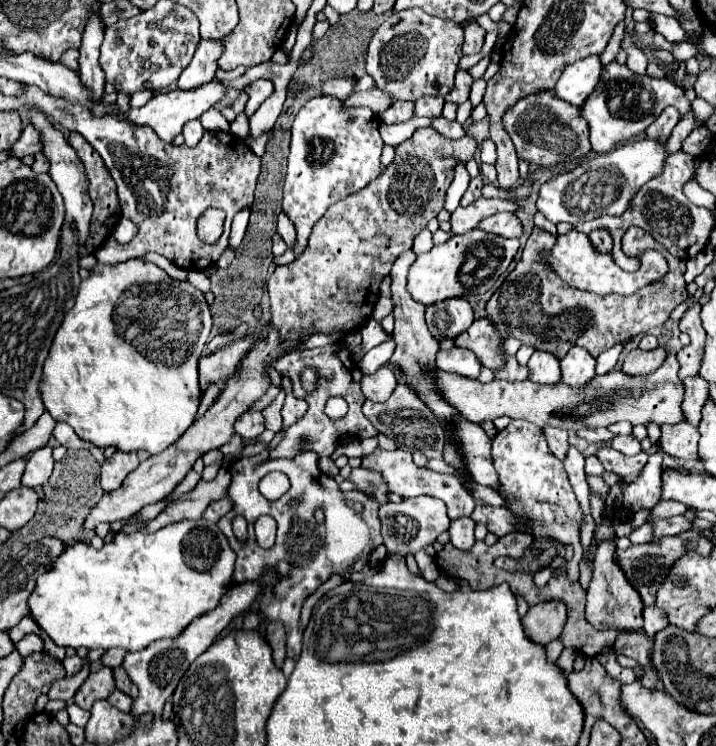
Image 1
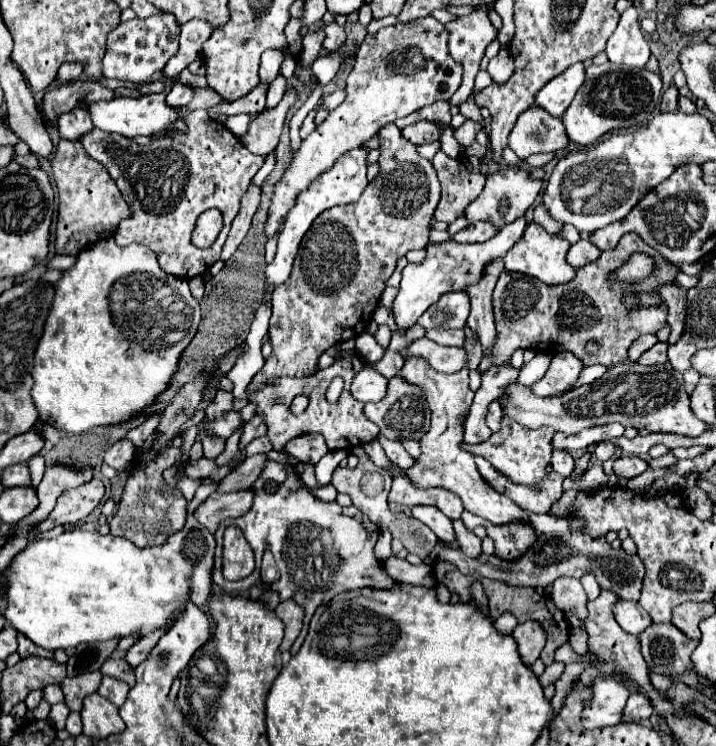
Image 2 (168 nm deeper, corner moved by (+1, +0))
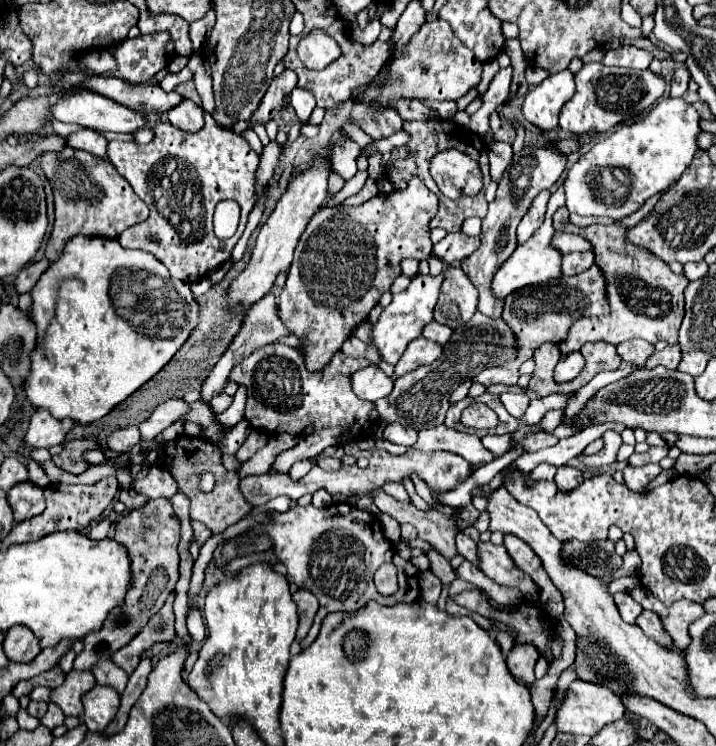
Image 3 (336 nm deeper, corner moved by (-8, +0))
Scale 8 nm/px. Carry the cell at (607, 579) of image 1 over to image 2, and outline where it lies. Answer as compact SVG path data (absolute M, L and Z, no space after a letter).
M601 590L599 598L595 598L593 602L587 602L587 608L589 608L589 616L587 616L587 622L585 622L585 630L587 630L587 654L591 654L593 658L593 666L599 670L601 678L613 678L613 680L631 680L637 684L637 692L645 694L653 706L653 710L657 712L659 718L667 718L667 716L679 716L679 710L673 708L673 704L669 700L665 700L661 696L661 692L657 692L649 680L649 668L639 652L639 642L637 642L637 636L631 636L627 632L623 632L619 628L619 624L615 622L615 616L611 612L611 604L615 604L617 596L613 592L607 592L607 590Z

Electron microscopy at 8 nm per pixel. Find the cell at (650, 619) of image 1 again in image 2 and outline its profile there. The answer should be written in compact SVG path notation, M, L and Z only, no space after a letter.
M617 600L613 606L613 614L615 614L617 624L629 634L643 632L643 628L647 628L647 624L651 624L651 618L647 616L647 612L643 612L639 602Z

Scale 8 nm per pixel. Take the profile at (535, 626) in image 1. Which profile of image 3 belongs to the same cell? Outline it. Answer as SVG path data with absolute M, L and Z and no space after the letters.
M514 644L514 648L508 654L508 668L514 678L518 678L524 684L534 682L534 664L540 658L540 652L534 644Z

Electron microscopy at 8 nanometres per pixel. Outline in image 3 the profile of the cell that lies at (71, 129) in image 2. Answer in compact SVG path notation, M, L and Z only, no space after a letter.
M80 128L78 132L72 132L68 136L68 146L78 148L78 150L86 150L98 158L106 158L106 138L96 130Z

